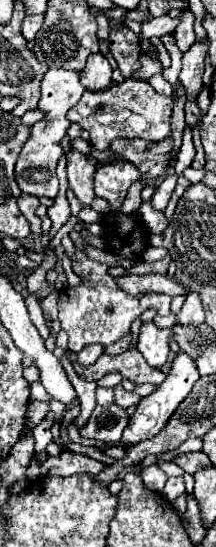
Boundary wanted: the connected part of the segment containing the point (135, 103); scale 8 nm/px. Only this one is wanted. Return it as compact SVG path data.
M126 79L114 83L104 91L84 91L80 101L68 111L72 123L80 123L92 137L92 147L104 151L110 143L122 135L138 135L142 139L166 139L170 133L170 115L174 101L158 95L150 83L138 79Z

